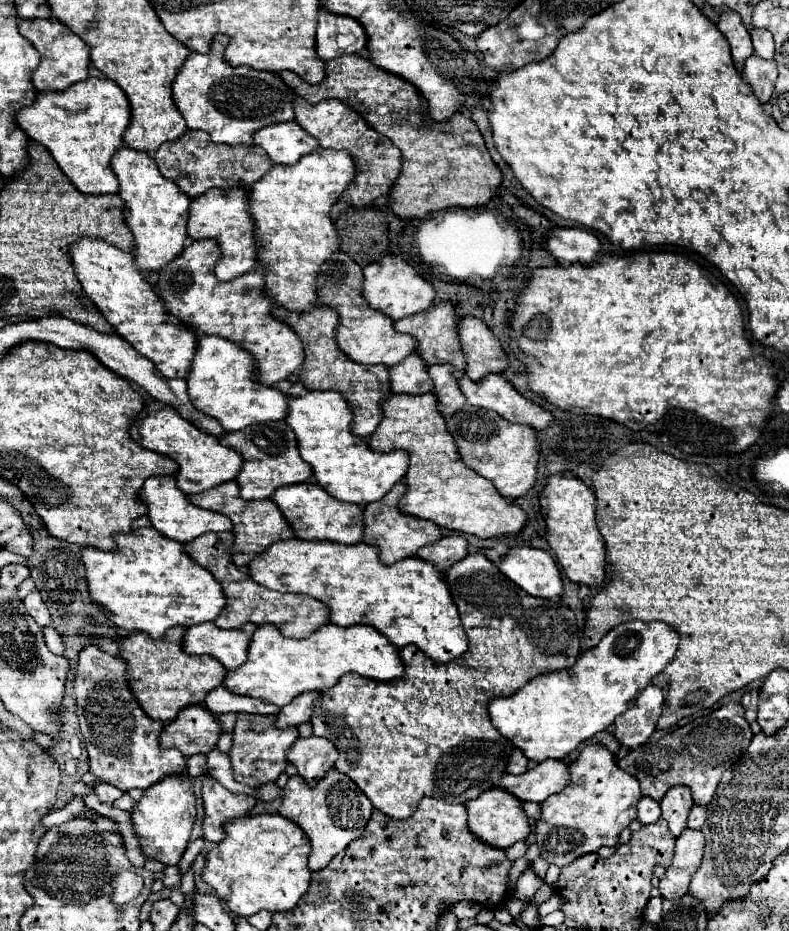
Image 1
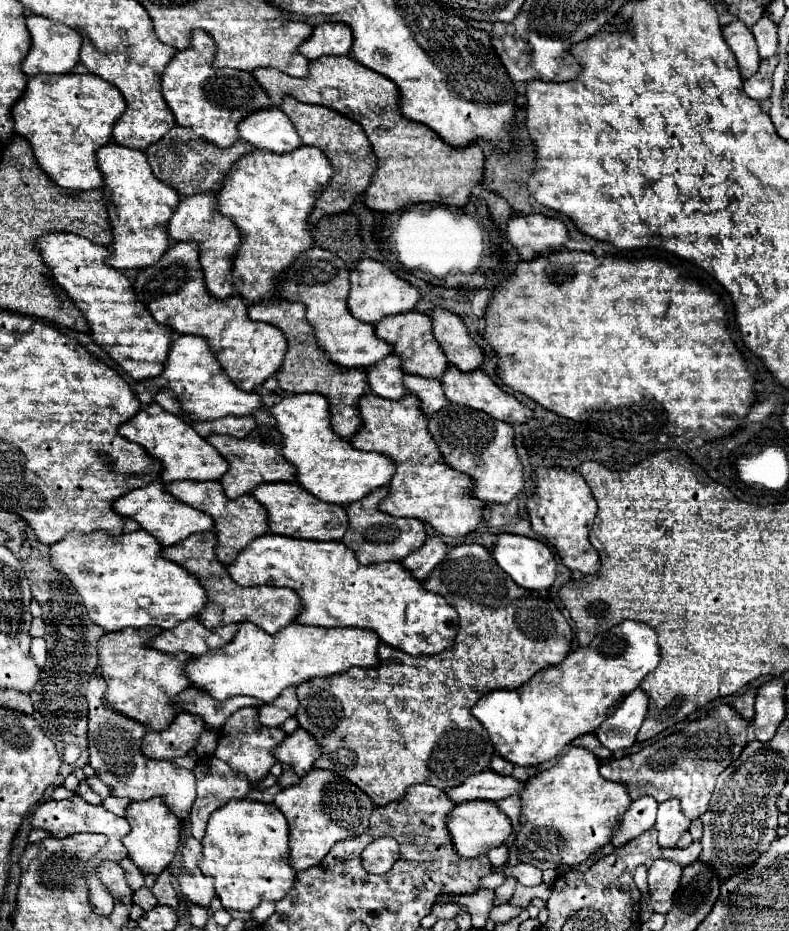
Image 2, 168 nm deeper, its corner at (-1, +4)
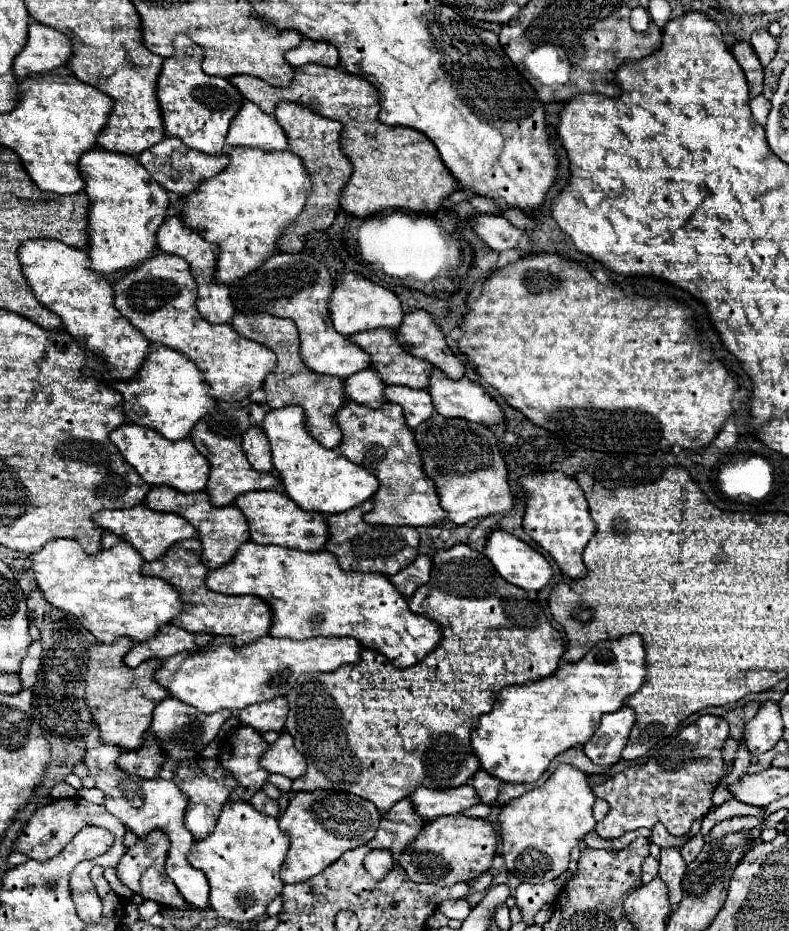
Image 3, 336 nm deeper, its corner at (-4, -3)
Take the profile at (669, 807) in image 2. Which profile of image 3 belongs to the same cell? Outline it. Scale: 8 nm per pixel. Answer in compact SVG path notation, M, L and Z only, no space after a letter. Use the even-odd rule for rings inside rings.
M661 849L661 867L659 867L659 877L665 881L669 889L669 905L671 911L677 909L677 903L681 901L681 877L685 873L685 861L681 859L679 849Z

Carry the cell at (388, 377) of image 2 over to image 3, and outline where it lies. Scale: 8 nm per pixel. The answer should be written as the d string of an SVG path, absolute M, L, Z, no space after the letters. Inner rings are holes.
M363 369L363 371L347 377L343 381L343 385L345 385L345 397L349 401L355 401L355 403L367 405L367 407L381 407L385 403L385 397L383 397L385 385L369 369Z

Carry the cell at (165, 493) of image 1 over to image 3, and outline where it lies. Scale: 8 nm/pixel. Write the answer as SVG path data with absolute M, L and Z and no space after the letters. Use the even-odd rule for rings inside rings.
M143 503L133 507L133 509L115 509L115 511L99 511L93 515L93 521L105 529L105 531L111 531L115 533L117 537L121 537L123 541L131 543L145 561L153 561L153 559L159 559L175 541L181 541L181 539L189 539L189 537L197 537L193 525L177 515L171 515L171 513L157 513L157 511L151 511L149 507L145 507Z

